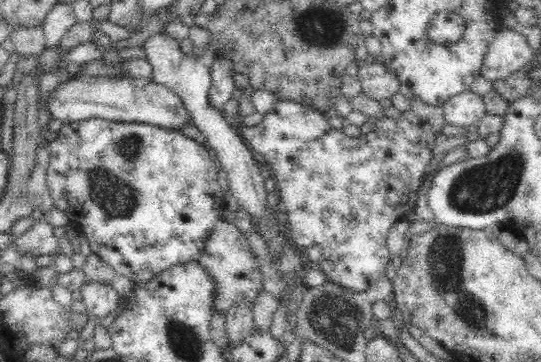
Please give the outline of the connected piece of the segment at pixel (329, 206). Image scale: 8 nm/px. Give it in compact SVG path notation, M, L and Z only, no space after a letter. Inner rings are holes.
M279 100L275 104L275 107L272 107L264 114L261 123L255 125L255 127L239 126L237 132L240 133L241 140L250 147L253 153L261 155L261 157L264 157L266 161L268 161L268 165L270 166L269 171L275 179L275 189L279 197L280 208L288 217L286 234L289 240L301 251L314 245L321 247L322 254L315 266L326 275L328 281L333 281L337 285L349 288L350 290L366 292L372 285L375 285L379 279L387 276L387 266L391 261L389 259L391 254L389 254L389 248L387 248L387 234L396 221L413 217L416 195L419 193L419 189L421 189L420 185L425 180L423 172L429 163L431 148L435 140L434 132L431 131L431 127L427 123L421 121L418 115L414 114L411 110L410 112L403 113L400 119L389 119L385 117L383 120L377 121L373 133L361 135L359 138L349 138L341 131L337 132L330 128L329 125L327 125L323 113L319 110L301 103Z

